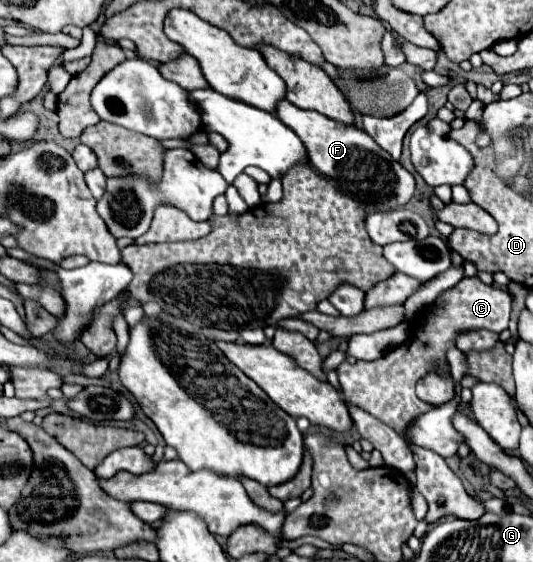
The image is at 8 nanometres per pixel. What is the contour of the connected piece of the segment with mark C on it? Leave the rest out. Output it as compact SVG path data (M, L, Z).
M463 277L455 287L443 291L433 301L433 305L425 309L423 339L415 339L415 343L423 341L419 349L415 349L413 339L407 339L405 343L393 347L391 351L387 351L383 357L375 361L355 361L355 363L343 361L337 367L341 393L351 405L371 413L373 417L389 425L401 439L407 441L407 429L415 421L415 417L437 407L421 401L415 395L417 381L431 371L439 375L449 375L447 351L455 347L457 335L467 331L479 331L479 329L489 329L495 333L507 329L509 303L511 297L507 289L499 285L485 285L479 277Z

